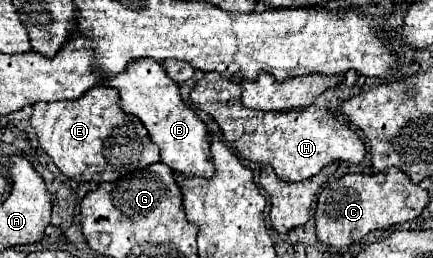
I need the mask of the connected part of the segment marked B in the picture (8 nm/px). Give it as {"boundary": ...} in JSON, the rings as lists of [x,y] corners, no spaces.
{"boundary":[[[152,58],[132,60],[124,72],[106,76],[102,84],[116,88],[120,94],[120,108],[142,120],[150,138],[160,148],[160,158],[164,164],[168,164],[174,172],[182,172],[188,176],[212,176],[214,168],[210,162],[208,128],[198,118],[198,114],[184,104],[180,86],[168,76],[166,68],[160,62]]]}

